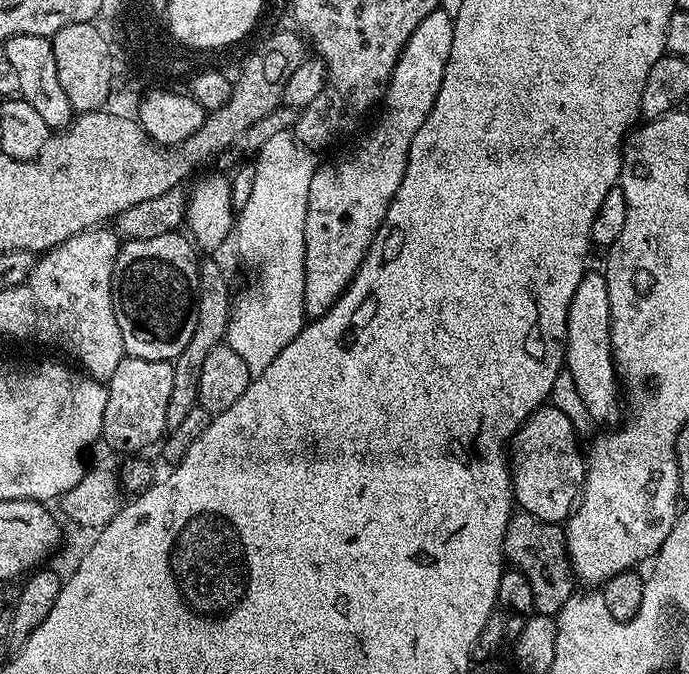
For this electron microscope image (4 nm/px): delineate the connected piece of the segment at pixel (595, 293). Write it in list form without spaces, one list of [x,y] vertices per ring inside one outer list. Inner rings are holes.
[[[585,271],[584,277],[578,282],[578,288],[574,290],[574,298],[570,298],[570,310],[566,314],[564,367],[570,378],[574,378],[574,386],[586,410],[590,410],[593,425],[612,426],[622,416],[622,404],[620,408],[622,388],[618,383],[616,364],[612,361],[610,294],[606,290],[603,271],[592,271]]]

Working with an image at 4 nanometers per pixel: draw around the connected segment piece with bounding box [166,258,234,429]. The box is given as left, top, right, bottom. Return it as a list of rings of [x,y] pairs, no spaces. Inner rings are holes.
[[[204,258],[199,261],[198,267],[198,318],[194,326],[194,334],[190,334],[190,342],[178,354],[176,359],[171,361],[174,370],[174,386],[170,389],[170,406],[166,406],[166,418],[168,428],[178,426],[190,410],[198,404],[198,378],[202,374],[202,365],[206,363],[206,354],[214,350],[216,344],[225,343],[228,335],[228,321],[230,311],[234,303],[232,294],[228,294],[228,280],[224,277],[224,268],[216,258]]]

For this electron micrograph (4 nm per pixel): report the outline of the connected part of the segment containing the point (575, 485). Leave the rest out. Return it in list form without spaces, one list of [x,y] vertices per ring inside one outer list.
[[[551,406],[537,408],[516,432],[510,448],[510,467],[514,500],[523,511],[534,514],[551,524],[567,521],[576,507],[584,487],[586,460],[579,448],[576,428]]]

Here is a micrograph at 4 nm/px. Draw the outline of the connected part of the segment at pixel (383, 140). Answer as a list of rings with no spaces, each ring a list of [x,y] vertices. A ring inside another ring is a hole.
[[[444,11],[426,14],[426,18],[418,22],[418,30],[410,34],[384,91],[380,117],[372,133],[349,156],[329,164],[321,163],[314,178],[310,178],[304,227],[304,310],[309,317],[326,314],[332,303],[348,289],[352,275],[366,258],[372,239],[386,218],[390,202],[394,202],[394,194],[398,194],[398,186],[402,186],[410,142],[414,142],[418,126],[426,122],[434,98],[438,98],[442,74],[450,58],[450,42],[454,42],[454,16],[451,11]]]

